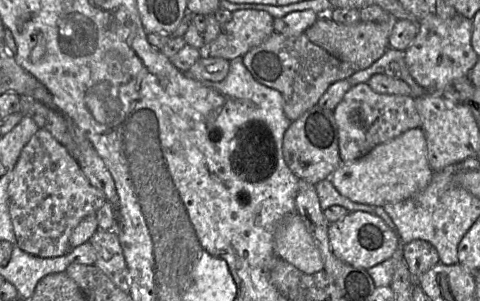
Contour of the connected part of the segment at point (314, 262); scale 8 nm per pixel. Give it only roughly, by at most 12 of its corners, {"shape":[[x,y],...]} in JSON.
{"shape":[[294,212],[274,233],[275,255],[305,274],[323,271],[321,253]]}

